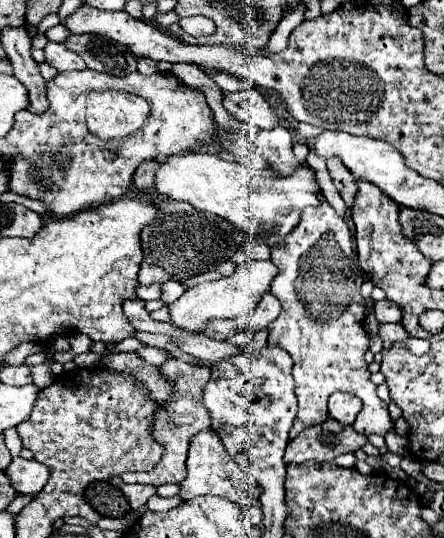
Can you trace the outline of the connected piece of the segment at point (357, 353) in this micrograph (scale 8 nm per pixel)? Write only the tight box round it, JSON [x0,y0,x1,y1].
[269,205,395,439]

